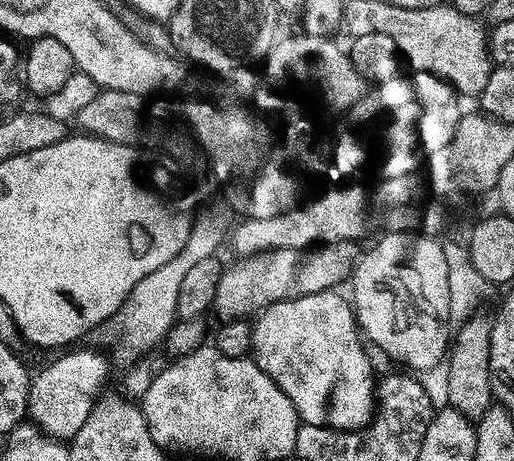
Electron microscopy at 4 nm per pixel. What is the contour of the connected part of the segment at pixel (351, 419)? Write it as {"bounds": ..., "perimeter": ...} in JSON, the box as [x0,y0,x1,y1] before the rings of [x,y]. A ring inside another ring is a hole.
{"bounds":[251,290,377,430],"perimeter":[[[326,290],[275,302],[254,319],[251,354],[261,372],[289,396],[300,423],[329,426],[333,430],[361,430],[371,421],[377,401],[377,378],[367,359],[368,347],[361,337],[352,303],[344,295],[343,298],[335,290]]]}

